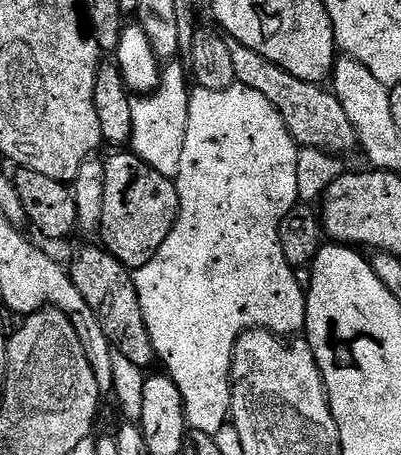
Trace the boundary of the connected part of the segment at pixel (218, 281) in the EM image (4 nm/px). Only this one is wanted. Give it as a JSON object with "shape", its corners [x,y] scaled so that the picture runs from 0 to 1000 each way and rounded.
{"shape":[[[426,138],[404,154],[397,189],[377,204],[339,211],[327,224],[332,235],[332,297],[327,299],[324,334],[337,336],[382,376],[401,376],[401,385],[434,396],[441,411],[441,437],[446,440],[446,470],[431,508],[421,508],[421,525],[401,534],[392,560],[362,578],[362,587],[334,593],[337,629],[342,631],[342,657],[352,657],[352,692],[362,701],[362,719],[372,719],[372,745],[382,745],[382,763],[394,800],[441,842],[441,859],[451,859],[451,877],[461,895],[461,914],[476,943],[501,947],[511,956],[536,960],[541,947],[551,947],[556,934],[569,932],[576,914],[576,800],[581,798],[581,771],[591,745],[603,732],[618,732],[626,723],[666,723],[673,732],[698,736],[746,736],[766,721],[766,646],[758,642],[736,611],[736,591],[711,569],[703,536],[696,532],[703,484],[721,473],[723,464],[746,442],[741,420],[741,341],[748,321],[726,303],[726,292],[711,279],[691,235],[651,209],[651,200],[631,200],[621,191],[594,182],[574,187],[551,200],[521,200],[494,191],[479,193],[479,204],[466,198],[471,187],[471,160],[446,138]]]}

